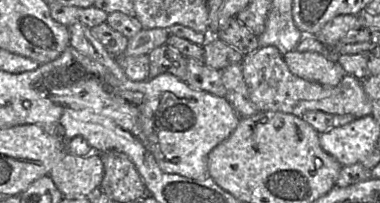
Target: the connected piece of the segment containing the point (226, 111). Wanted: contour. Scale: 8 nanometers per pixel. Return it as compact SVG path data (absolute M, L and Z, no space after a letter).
M80 22L67 28L69 46L105 71L105 83L108 86L138 91L144 95L143 102L139 105L139 127L160 169L165 173L191 179L205 179L208 176L209 153L231 135L240 120L240 115L228 100L209 92L194 90L169 73L139 82L132 81L125 75L116 59L91 34L90 28Z

